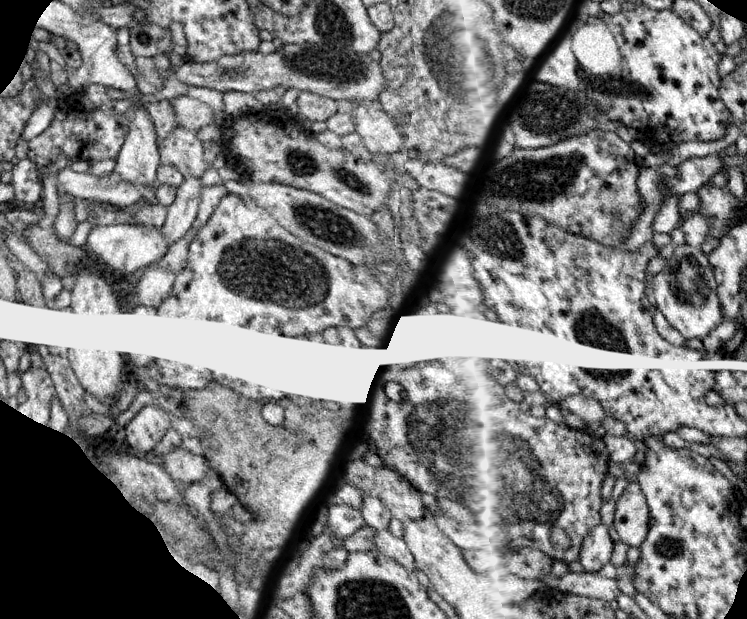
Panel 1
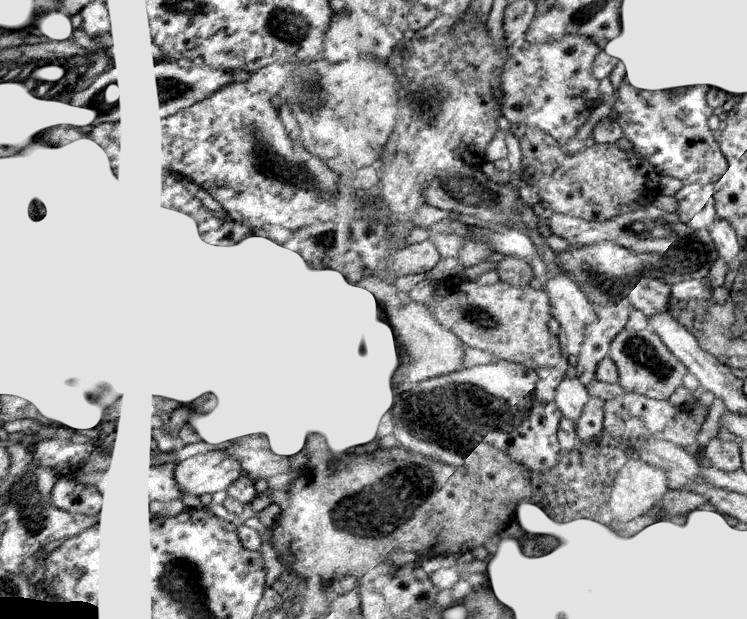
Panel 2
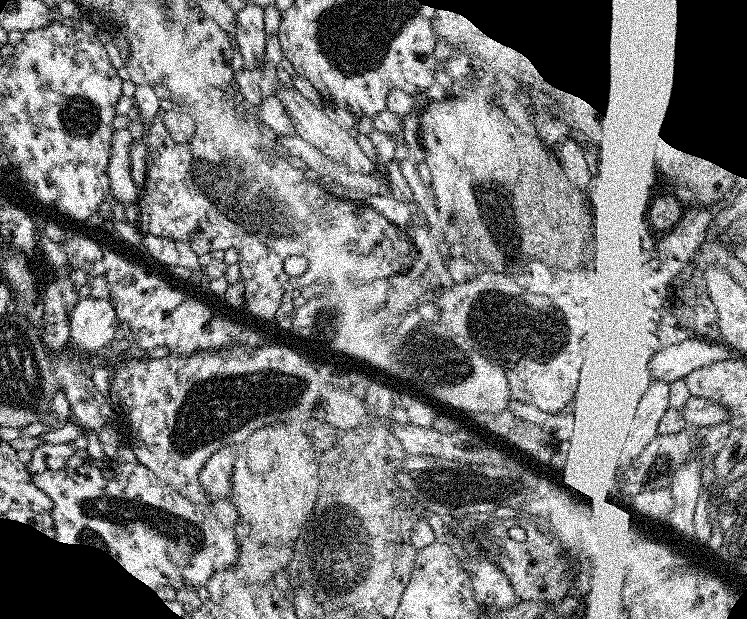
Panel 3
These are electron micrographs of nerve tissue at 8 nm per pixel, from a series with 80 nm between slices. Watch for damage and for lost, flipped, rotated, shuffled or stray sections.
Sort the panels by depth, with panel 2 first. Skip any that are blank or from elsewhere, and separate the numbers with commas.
2, 3, 1

